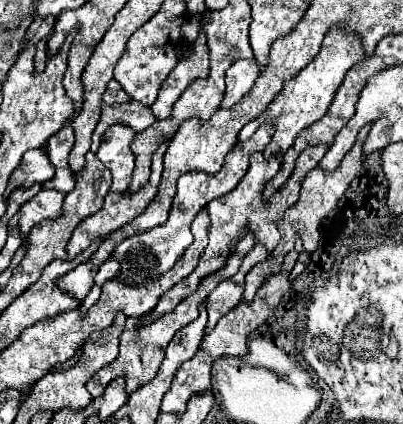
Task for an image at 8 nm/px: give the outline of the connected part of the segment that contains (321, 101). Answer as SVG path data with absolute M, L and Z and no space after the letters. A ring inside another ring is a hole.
M332 27L322 41L320 53L296 77L286 81L280 95L266 107L266 111L270 111L270 113L258 115L254 121L250 121L238 133L238 145L242 145L262 123L268 121L270 125L274 125L274 135L272 135L270 145L266 147L270 151L264 151L264 157L272 159L274 155L284 155L302 129L310 127L312 123L316 123L318 119L322 119L326 115L336 89L344 81L344 75L362 59L364 59L364 51L362 51L358 39L350 37L348 33L342 33L342 29L338 29L338 27ZM276 111L282 111L282 113L276 113Z

